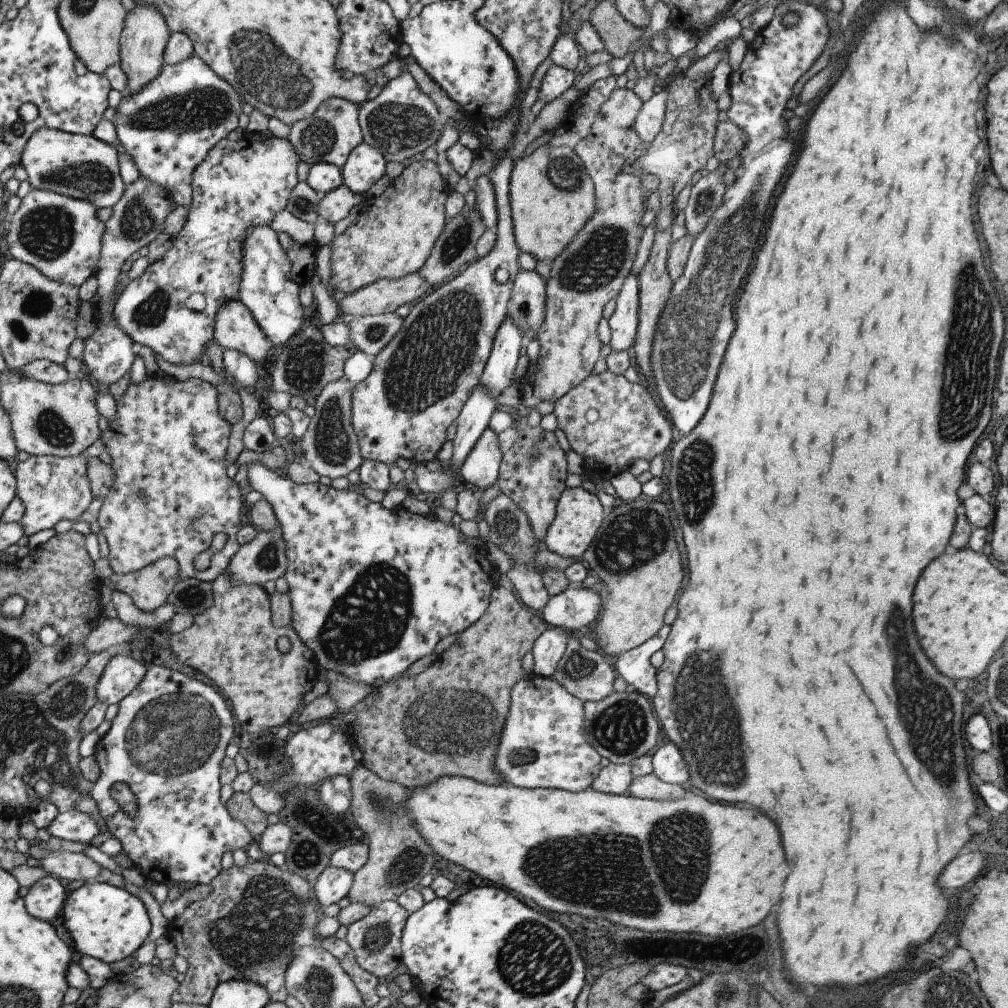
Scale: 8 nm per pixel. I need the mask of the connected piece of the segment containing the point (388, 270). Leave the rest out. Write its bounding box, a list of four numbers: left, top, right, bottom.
[326,160,449,302]

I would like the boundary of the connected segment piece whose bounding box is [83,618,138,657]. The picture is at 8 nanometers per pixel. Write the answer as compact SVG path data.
M106 618L103 622L97 623L87 634L83 640L83 648L92 657L94 654L129 642L137 634L137 629L137 626L121 624L117 618Z

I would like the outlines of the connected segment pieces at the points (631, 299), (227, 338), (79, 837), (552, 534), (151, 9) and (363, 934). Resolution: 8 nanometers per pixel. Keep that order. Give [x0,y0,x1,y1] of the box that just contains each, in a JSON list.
[[608,272,638,351],[213,300,275,365],[45,810,101,844],[544,487,603,560],[118,4,169,98],[345,900,409,982]]

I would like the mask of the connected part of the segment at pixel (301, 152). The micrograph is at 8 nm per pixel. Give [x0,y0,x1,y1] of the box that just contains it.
[284,96,362,171]

